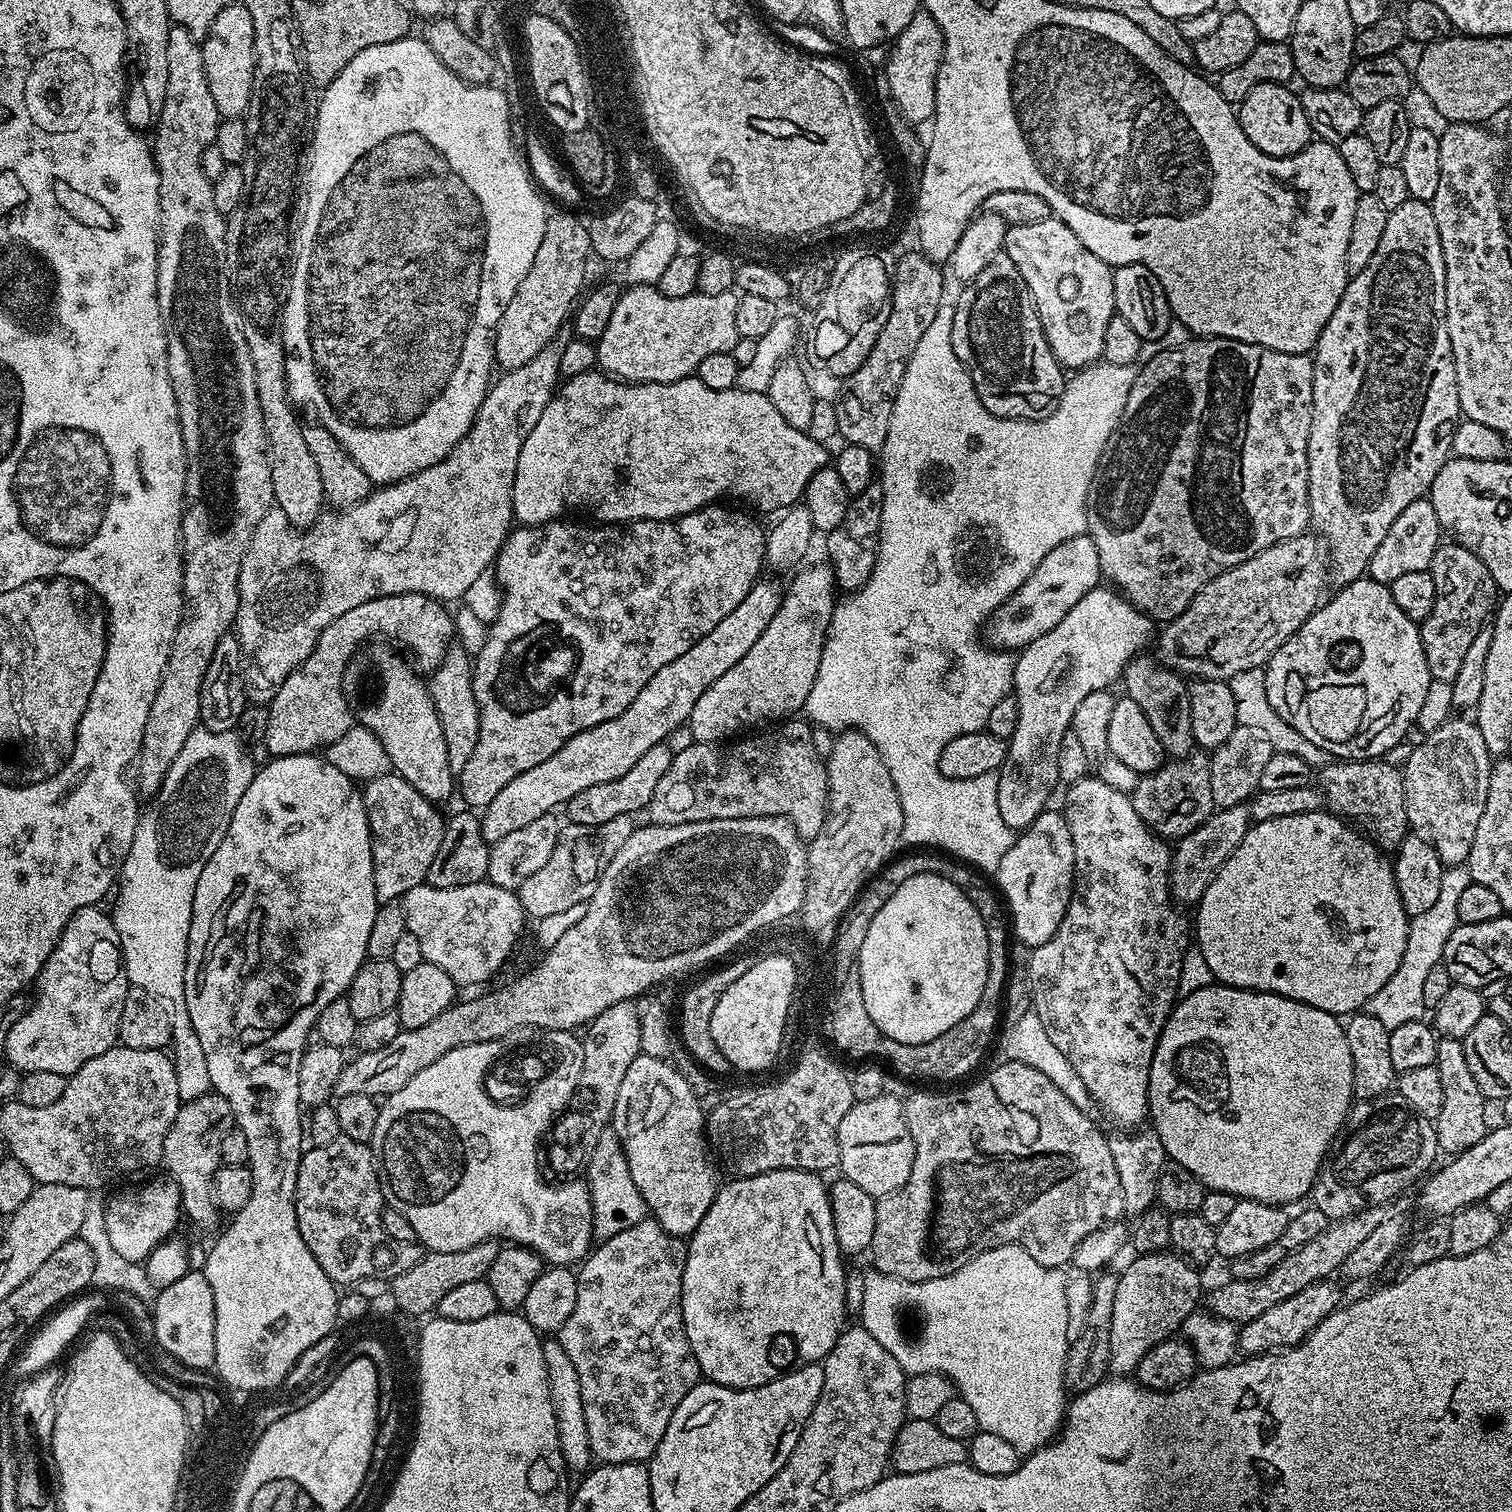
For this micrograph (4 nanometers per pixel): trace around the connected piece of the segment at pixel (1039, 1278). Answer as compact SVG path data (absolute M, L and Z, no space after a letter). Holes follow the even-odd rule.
M1007 1244L1001 1248L991 1248L982 1254L978 1254L970 1262L966 1262L966 1266L954 1270L954 1274L946 1274L942 1278L930 1278L922 1282L899 1280L875 1270L868 1270L865 1271L865 1285L863 1287L861 1308L858 1313L858 1319L860 1319L858 1324L859 1327L865 1328L884 1349L890 1350L890 1354L894 1354L894 1362L898 1362L898 1366L902 1366L902 1370L908 1376L926 1374L927 1372L942 1374L951 1382L953 1389L955 1389L958 1395L966 1402L970 1402L974 1415L978 1417L978 1426L981 1432L998 1434L998 1438L1002 1438L1005 1442L1010 1442L1010 1446L1014 1446L1014 1450L1018 1450L1021 1454L1031 1454L1037 1452L1045 1444L1051 1444L1064 1422L1064 1413L1066 1411L1066 1396L1064 1400L1064 1392L1066 1393L1064 1367L1068 1357L1067 1351L1064 1351L1064 1349L1067 1349L1069 1345L1066 1340L1066 1288L1069 1277L1067 1275L1063 1276L1064 1274L1059 1268L1047 1268L1038 1262L1034 1262L1034 1258L1030 1258L1030 1254L1026 1254L1026 1250L1020 1247L1019 1244ZM907 1308L916 1308L917 1314L920 1315L920 1337L917 1340L911 1340L904 1333L904 1311Z

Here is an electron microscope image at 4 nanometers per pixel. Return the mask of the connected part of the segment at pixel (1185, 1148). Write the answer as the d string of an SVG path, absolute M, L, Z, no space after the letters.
M1211 983L1205 988L1194 989L1185 1000L1183 997L1173 1007L1164 1029L1160 1032L1160 1040L1156 1044L1156 1053L1148 1071L1150 1120L1156 1123L1153 1124L1154 1130L1160 1135L1167 1159L1171 1163L1186 1166L1186 1170L1197 1176L1205 1189L1234 1194L1241 1200L1289 1206L1288 1204L1302 1199L1303 1196L1305 1199L1311 1193L1320 1164L1332 1147L1332 1141L1343 1128L1348 1110L1354 1103L1350 1046L1346 1046L1344 1024L1326 1010L1318 1010L1297 1000L1287 1000L1276 992L1254 992L1251 988L1232 988L1228 984Z

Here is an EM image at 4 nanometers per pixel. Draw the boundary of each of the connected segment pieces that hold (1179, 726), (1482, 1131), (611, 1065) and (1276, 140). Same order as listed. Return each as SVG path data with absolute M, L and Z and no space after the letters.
M1145 654L1132 657L1130 663L1124 667L1122 685L1126 691L1127 699L1138 702L1142 706L1142 714L1146 714L1146 722L1154 730L1158 742L1164 748L1164 755L1168 758L1179 758L1192 755L1197 747L1194 730L1190 726L1190 694L1185 677L1180 673L1164 667L1159 659L1152 660Z
M1437 1039L1435 1066L1442 1078L1442 1110L1434 1121L1436 1147L1441 1153L1459 1154L1470 1150L1470 1146L1482 1142L1482 1138L1490 1131L1489 1105L1482 1090L1478 1090L1478 1082L1474 1082L1474 1074L1470 1074L1470 1066L1466 1063L1466 1050L1461 1041Z
M635 1003L615 1004L606 1009L598 1018L587 1025L588 1032L582 1036L582 1070L580 1081L592 1088L592 1100L596 1100L596 1116L604 1116L604 1112L614 1110L614 1102L618 1098L618 1086L622 1086L622 1078L626 1078L626 1070L630 1070L630 1062L641 1055L640 1050L640 1012Z
M1259 84L1254 86L1254 90L1250 90L1250 94L1246 94L1246 98L1238 105L1238 119L1242 130L1246 138L1250 138L1250 142L1254 142L1254 146L1262 150L1262 154L1293 156L1314 139L1310 122L1306 122L1306 110L1302 110L1299 95L1295 91L1292 93L1290 89L1288 84Z

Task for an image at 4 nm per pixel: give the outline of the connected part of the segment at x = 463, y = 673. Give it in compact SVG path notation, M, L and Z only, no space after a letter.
M462 646L451 647L443 662L431 673L428 685L439 722L442 723L443 738L446 739L447 766L458 776L474 754L480 733L480 707L473 690L472 670L474 664L468 650Z

